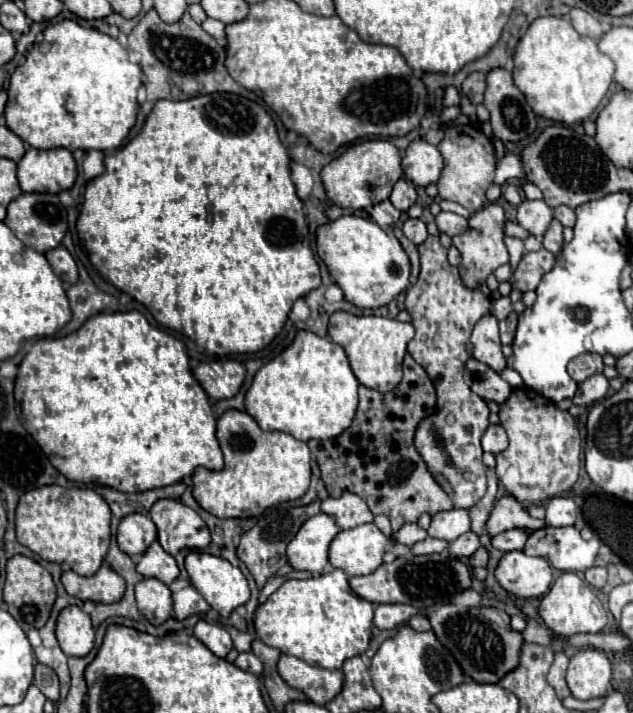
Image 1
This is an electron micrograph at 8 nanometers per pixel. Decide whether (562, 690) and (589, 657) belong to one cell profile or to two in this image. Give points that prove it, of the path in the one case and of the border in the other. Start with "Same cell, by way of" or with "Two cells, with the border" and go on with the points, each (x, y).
Two cells, with the border (570, 654), (566, 674), (566, 682), (570, 687), (571, 695)

